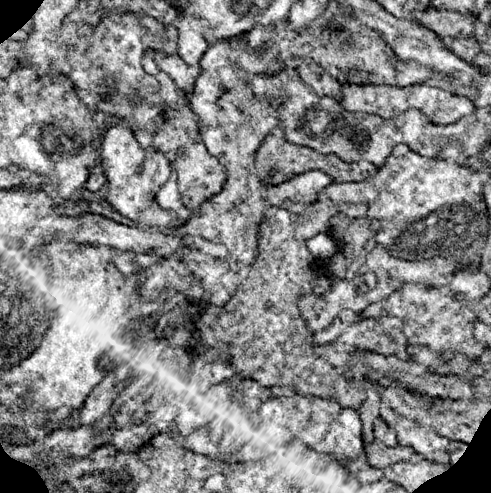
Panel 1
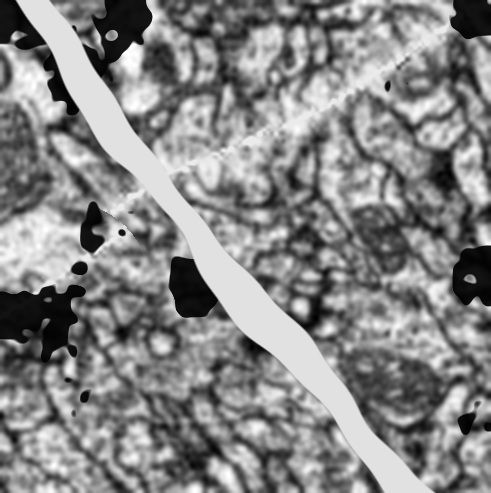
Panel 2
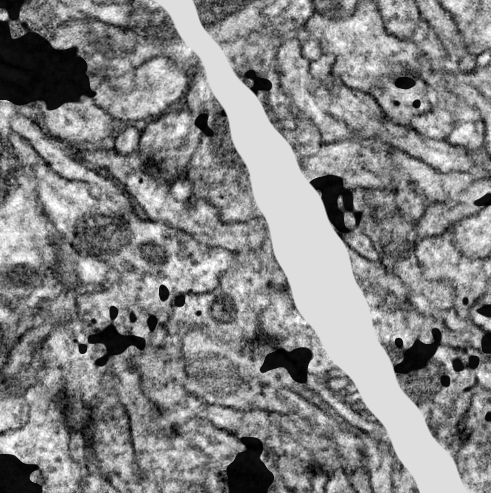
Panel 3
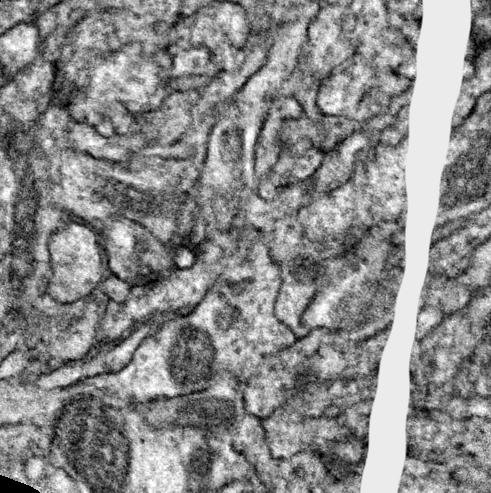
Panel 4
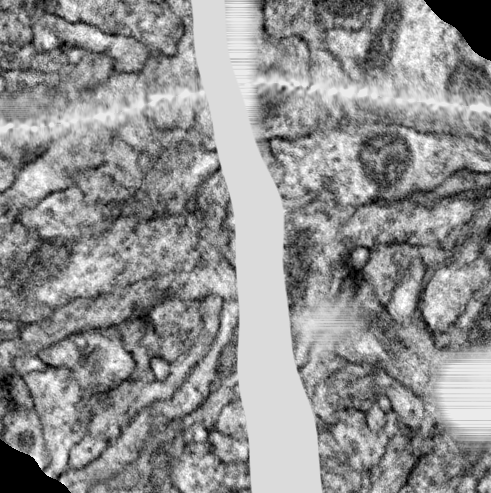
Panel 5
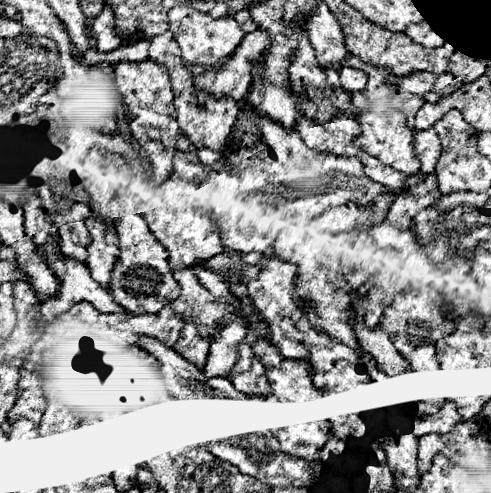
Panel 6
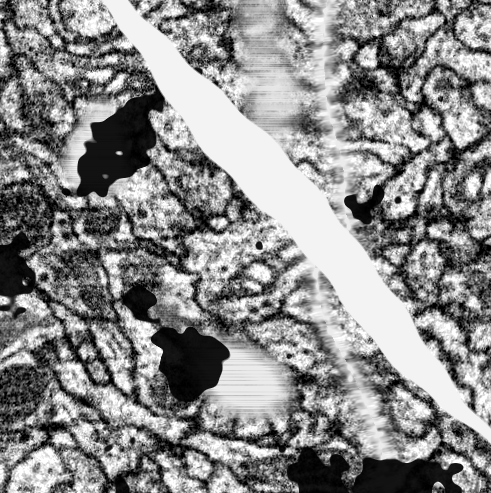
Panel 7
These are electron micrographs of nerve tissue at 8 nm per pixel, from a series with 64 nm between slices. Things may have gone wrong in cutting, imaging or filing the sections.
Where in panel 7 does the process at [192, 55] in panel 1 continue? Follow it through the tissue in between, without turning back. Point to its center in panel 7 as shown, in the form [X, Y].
[368, 59]

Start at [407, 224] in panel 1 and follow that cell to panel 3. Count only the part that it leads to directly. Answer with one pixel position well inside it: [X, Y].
[429, 376]

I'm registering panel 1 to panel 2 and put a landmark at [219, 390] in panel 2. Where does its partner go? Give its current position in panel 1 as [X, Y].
[301, 326]

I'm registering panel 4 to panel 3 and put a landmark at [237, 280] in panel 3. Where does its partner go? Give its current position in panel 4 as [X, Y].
[284, 241]

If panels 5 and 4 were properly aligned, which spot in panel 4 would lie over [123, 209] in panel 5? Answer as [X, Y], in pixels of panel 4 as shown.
[389, 246]

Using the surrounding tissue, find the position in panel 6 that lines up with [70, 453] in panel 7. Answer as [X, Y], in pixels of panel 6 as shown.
[21, 301]

